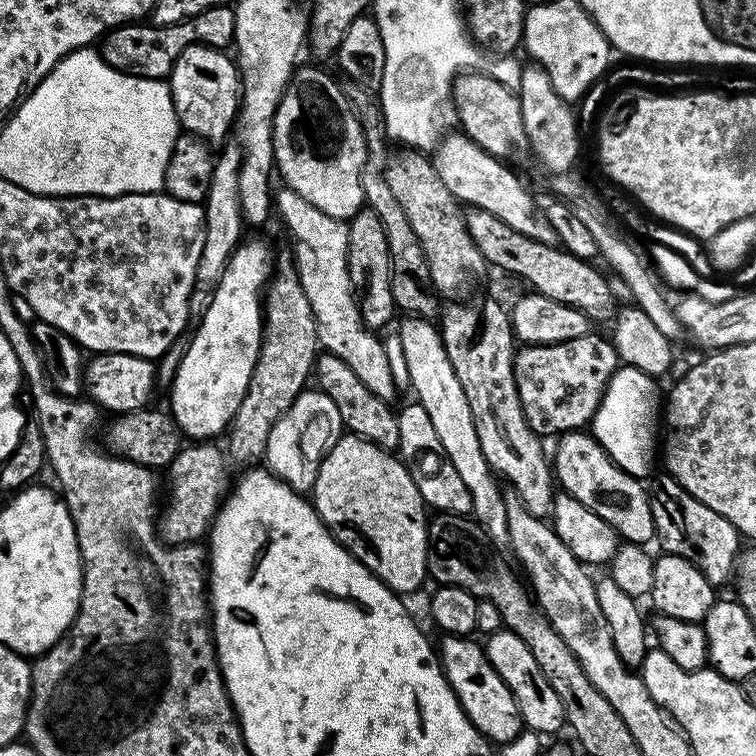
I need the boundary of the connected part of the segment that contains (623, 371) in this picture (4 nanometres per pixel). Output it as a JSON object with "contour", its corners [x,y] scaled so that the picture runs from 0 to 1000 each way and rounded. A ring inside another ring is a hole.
{"contour":[[[820,484],[810,493],[810,499],[799,511],[794,534],[788,546],[782,553],[780,567],[788,575],[788,582],[795,587],[798,602],[806,603],[813,614],[828,627],[843,632],[852,628],[862,619],[862,612],[870,608],[870,534],[868,540],[868,508],[851,492],[847,484]]]}

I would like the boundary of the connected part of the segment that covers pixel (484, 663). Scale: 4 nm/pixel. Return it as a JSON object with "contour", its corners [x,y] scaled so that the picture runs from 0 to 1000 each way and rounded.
{"contour":[[[583,840],[579,847],[579,872],[582,885],[601,913],[611,939],[619,946],[620,955],[640,974],[640,978],[656,987],[673,984],[685,971],[694,967],[693,951],[688,948],[685,929],[664,902],[664,894],[653,881],[648,881],[640,862],[639,851],[618,841]]]}

